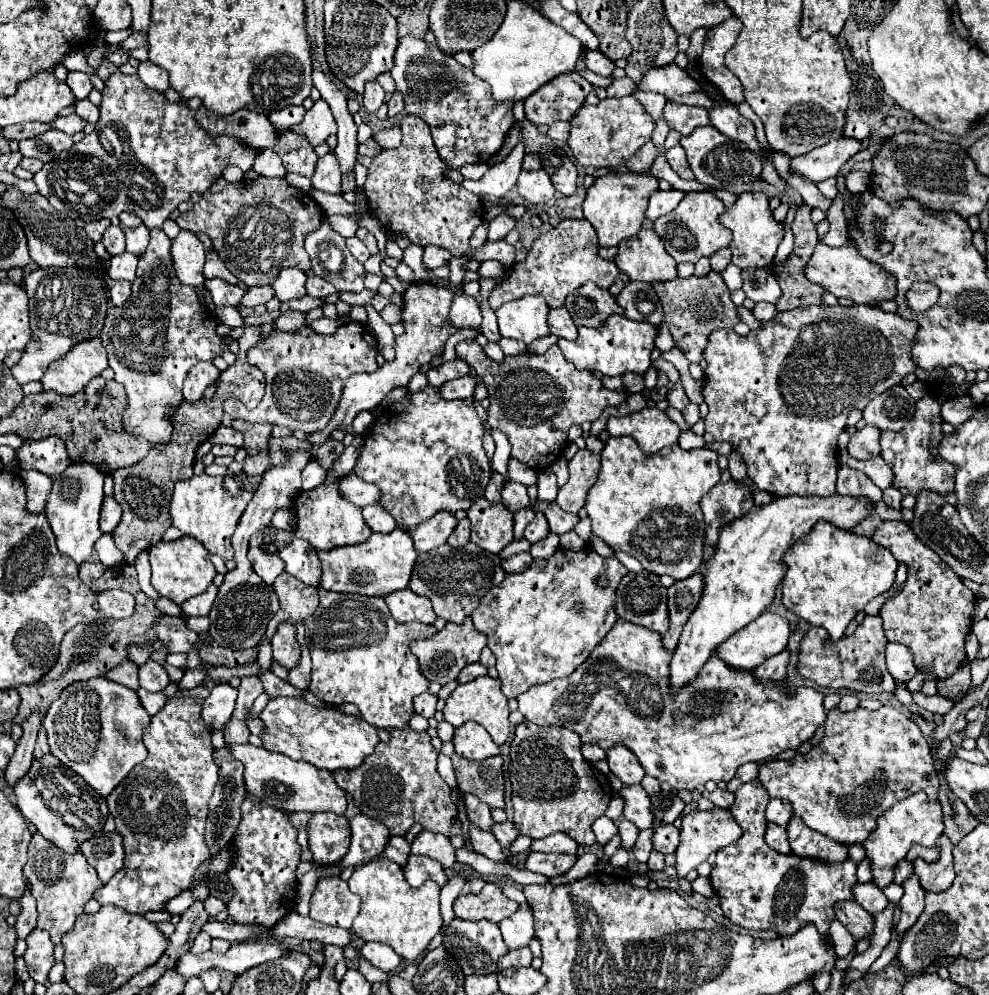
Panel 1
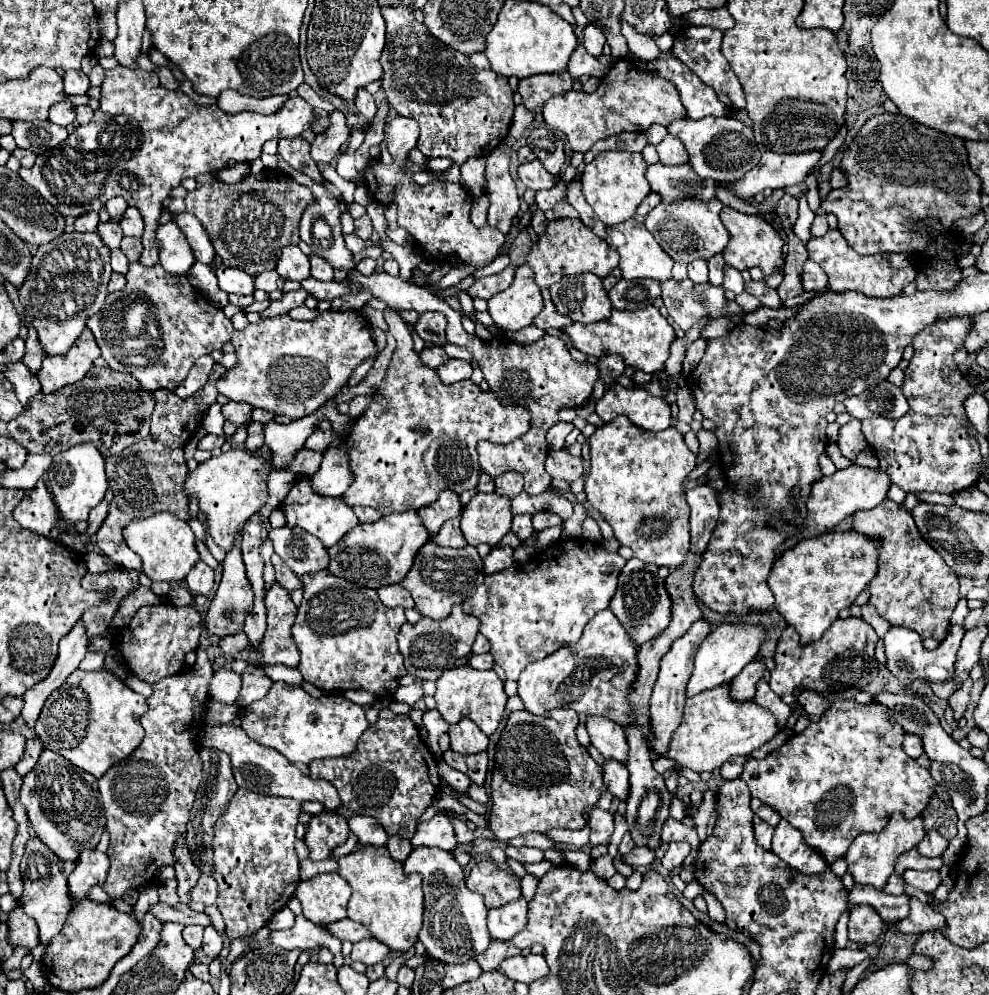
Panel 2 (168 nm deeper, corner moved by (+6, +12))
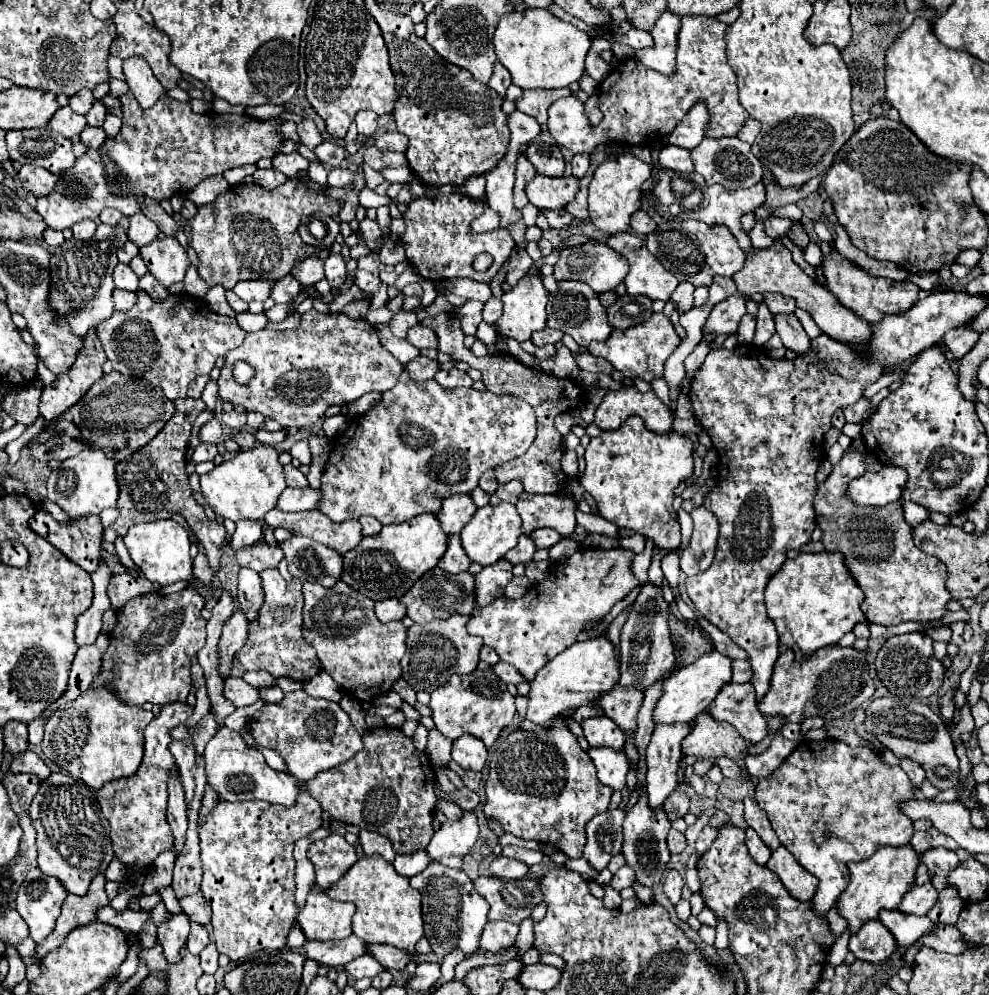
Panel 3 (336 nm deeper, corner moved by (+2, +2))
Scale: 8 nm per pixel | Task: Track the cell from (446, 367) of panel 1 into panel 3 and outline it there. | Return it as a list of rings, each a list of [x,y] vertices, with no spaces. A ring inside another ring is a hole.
[[[420,356],[420,358],[410,360],[408,364],[404,364],[404,370],[414,382],[424,382],[424,380],[432,380],[434,378],[434,374],[438,372],[438,362]]]

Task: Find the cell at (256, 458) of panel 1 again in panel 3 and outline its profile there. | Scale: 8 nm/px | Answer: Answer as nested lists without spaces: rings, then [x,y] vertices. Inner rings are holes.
[[[236,410],[224,412],[220,420],[222,420],[230,430],[242,430],[242,428],[246,428],[246,414],[244,414],[244,412],[236,412]]]

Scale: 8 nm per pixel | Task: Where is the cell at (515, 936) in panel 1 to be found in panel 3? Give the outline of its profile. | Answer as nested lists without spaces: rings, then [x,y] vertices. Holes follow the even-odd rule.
[[[486,922],[484,932],[480,936],[480,948],[488,952],[500,952],[504,948],[514,946],[518,934],[518,926],[512,922]]]

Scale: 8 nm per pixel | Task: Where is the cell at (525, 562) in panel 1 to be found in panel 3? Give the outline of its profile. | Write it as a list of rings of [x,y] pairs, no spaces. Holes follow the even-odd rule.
[[[508,560],[496,562],[496,566],[482,568],[482,572],[476,574],[474,594],[476,594],[476,606],[488,606],[496,598],[504,594],[506,584],[512,580],[512,564]]]

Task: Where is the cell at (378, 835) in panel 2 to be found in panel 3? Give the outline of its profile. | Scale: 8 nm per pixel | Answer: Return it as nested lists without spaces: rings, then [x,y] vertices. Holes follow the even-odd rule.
[[[360,830],[360,846],[364,850],[366,856],[372,854],[380,854],[386,862],[394,862],[394,850],[392,850],[392,842],[388,842],[388,838],[384,838],[382,834],[376,832],[368,832],[368,830]]]

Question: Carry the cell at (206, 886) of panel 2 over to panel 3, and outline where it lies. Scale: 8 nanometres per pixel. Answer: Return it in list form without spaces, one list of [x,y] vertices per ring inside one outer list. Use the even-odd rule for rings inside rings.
[[[198,892],[198,894],[192,894],[192,896],[184,896],[178,900],[184,914],[192,920],[192,922],[198,922],[202,926],[206,926],[210,922],[210,910],[208,910],[208,904],[204,902],[204,896]]]

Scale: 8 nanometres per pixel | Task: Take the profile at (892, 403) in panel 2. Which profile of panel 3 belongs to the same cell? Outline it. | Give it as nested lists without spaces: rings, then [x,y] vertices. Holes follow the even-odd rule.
[[[870,400],[854,402],[852,406],[844,408],[844,420],[846,422],[864,422],[870,418]]]

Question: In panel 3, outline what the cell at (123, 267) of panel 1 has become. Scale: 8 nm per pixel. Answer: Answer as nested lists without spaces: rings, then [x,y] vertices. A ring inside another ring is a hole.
[[[118,264],[116,270],[114,270],[114,284],[116,284],[116,288],[136,292],[136,288],[138,288],[138,276],[132,272],[130,266]]]

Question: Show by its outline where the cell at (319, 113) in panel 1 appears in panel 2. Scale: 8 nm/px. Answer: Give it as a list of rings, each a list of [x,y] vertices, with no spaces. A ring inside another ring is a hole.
[[[118,66],[114,70],[106,70],[106,78],[102,82],[100,108],[94,112],[94,118],[86,126],[78,126],[62,144],[66,150],[50,148],[38,154],[34,168],[20,168],[18,174],[24,182],[34,186],[44,200],[48,200],[58,212],[64,216],[80,216],[86,212],[98,212],[106,200],[112,196],[122,196],[130,206],[138,208],[144,218],[144,234],[142,246],[144,252],[140,260],[146,266],[158,262],[156,248],[156,230],[160,218],[160,206],[164,198],[172,192],[172,188],[180,186],[180,182],[188,176],[196,178],[208,172],[220,172],[228,160],[250,162],[260,156],[262,144],[270,138],[296,138],[302,132],[310,130],[318,120],[314,108],[300,96],[290,98],[286,106],[270,116],[256,112],[238,112],[226,114],[218,106],[196,106],[182,90],[166,90],[154,72],[146,72],[140,68],[124,68]]]

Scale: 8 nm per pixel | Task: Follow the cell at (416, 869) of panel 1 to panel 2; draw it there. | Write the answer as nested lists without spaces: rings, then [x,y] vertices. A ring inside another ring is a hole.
[[[420,846],[414,848],[410,852],[410,856],[404,862],[404,872],[412,874],[412,872],[420,872],[424,876],[424,884],[428,884],[430,888],[426,888],[428,894],[432,894],[432,902],[424,904],[424,926],[418,934],[418,940],[426,946],[426,952],[446,964],[464,964],[468,960],[472,960],[474,956],[478,956],[480,952],[484,952],[488,948],[488,944],[492,942],[490,932],[486,928],[486,906],[480,894],[470,892],[464,886],[464,872],[462,866],[456,862],[456,858],[452,856],[452,852],[444,852],[440,848],[428,848],[428,846]]]

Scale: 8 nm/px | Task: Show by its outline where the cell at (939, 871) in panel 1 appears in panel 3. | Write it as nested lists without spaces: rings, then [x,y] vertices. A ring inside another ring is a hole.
[[[926,882],[922,886],[914,886],[900,902],[898,910],[904,914],[916,914],[916,916],[926,916],[928,910],[936,904],[938,894],[932,890],[932,884]]]

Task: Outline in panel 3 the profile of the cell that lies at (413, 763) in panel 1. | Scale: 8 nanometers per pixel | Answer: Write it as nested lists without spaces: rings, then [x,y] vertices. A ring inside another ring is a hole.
[[[374,728],[364,734],[364,750],[354,754],[348,762],[320,772],[312,782],[306,782],[308,792],[312,798],[316,798],[322,806],[322,810],[330,812],[334,820],[340,820],[344,824],[352,824],[358,828],[366,828],[372,832],[378,832],[392,840],[396,854],[412,854],[416,850],[424,850],[434,834],[432,830],[432,812],[436,808],[436,772],[432,768],[430,758],[416,750],[412,744],[412,738],[404,736],[398,728]]]

